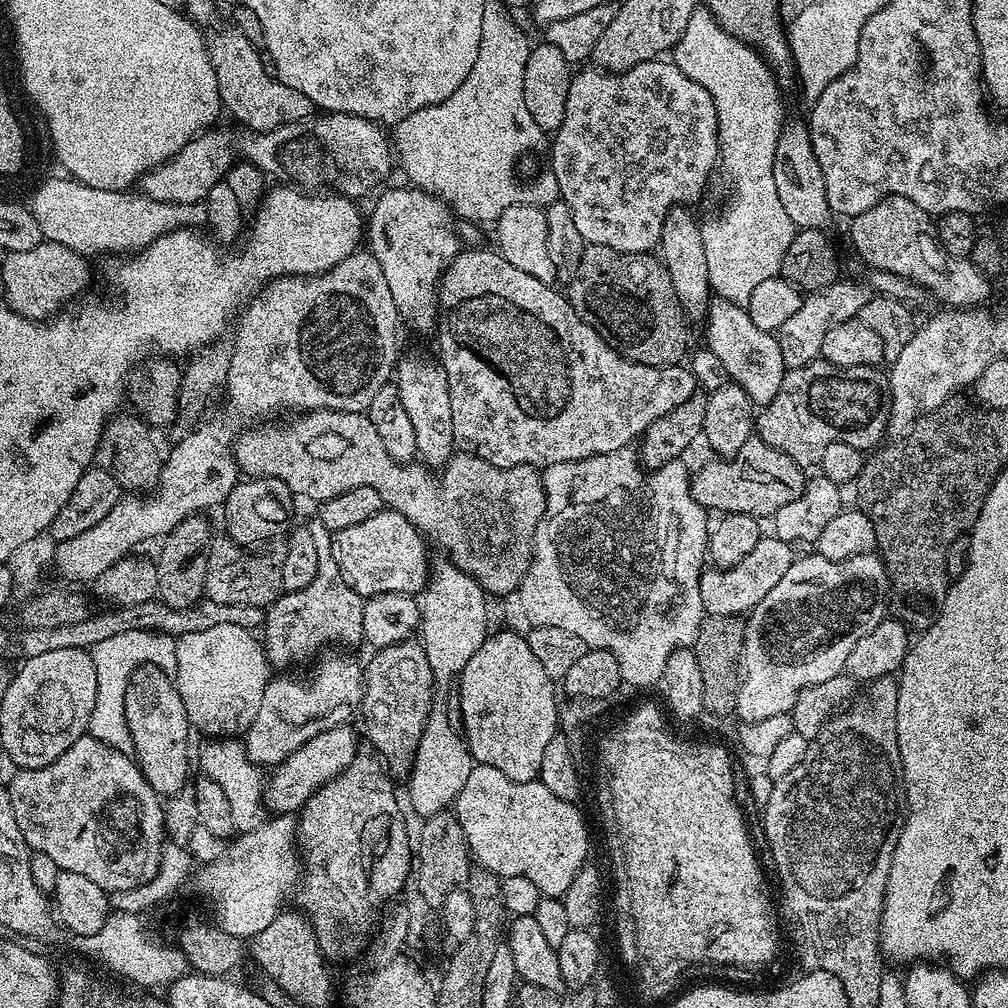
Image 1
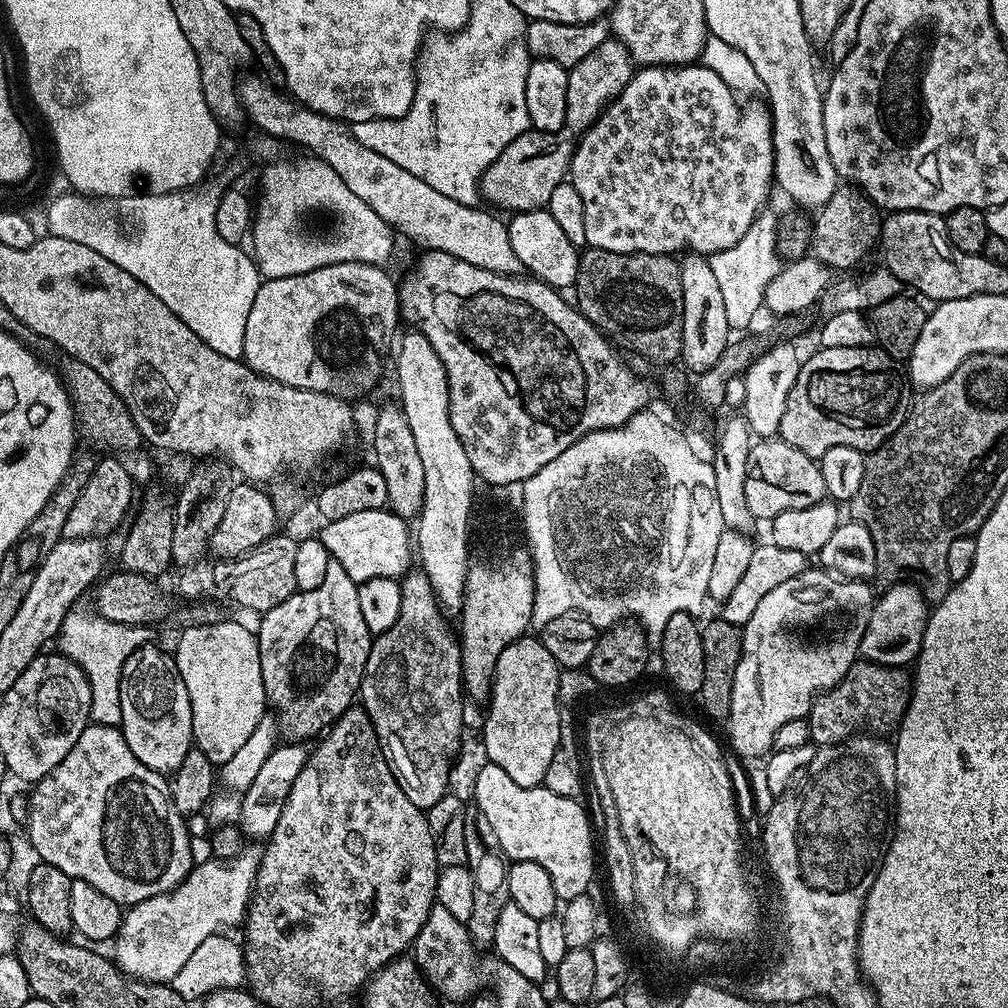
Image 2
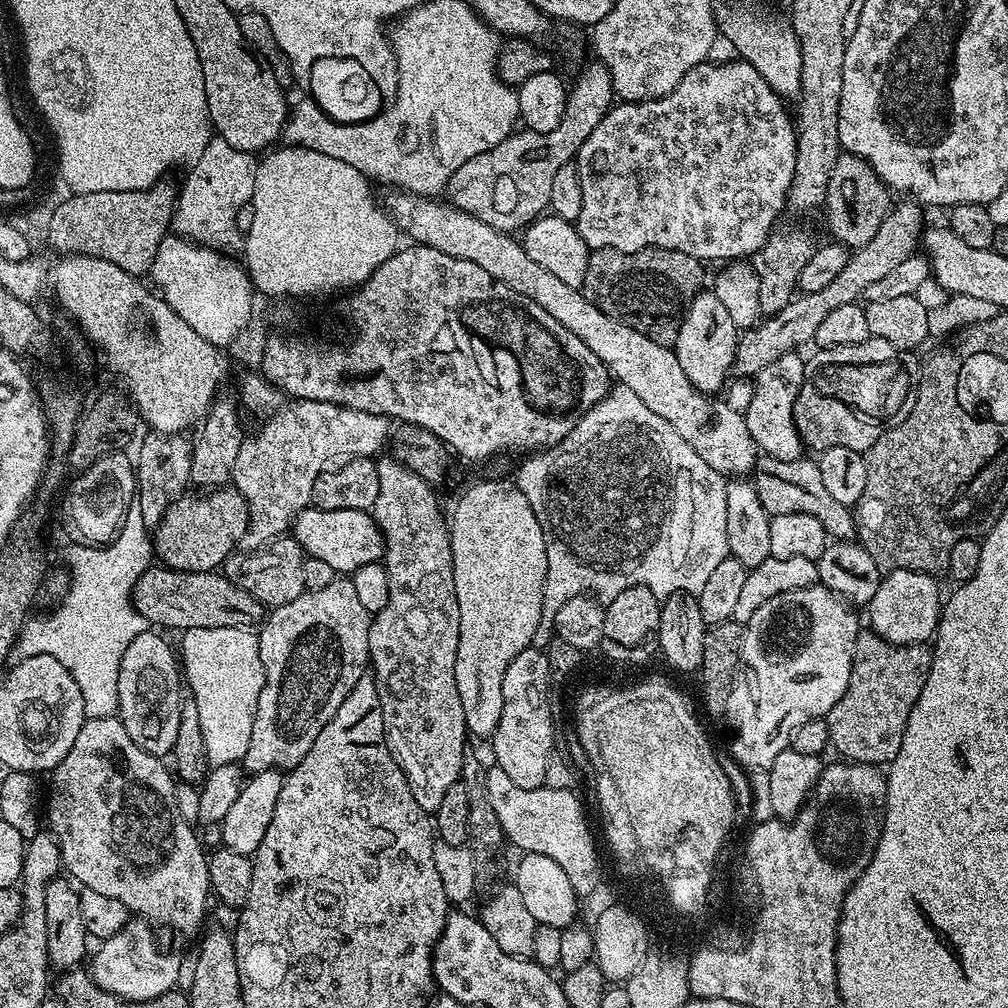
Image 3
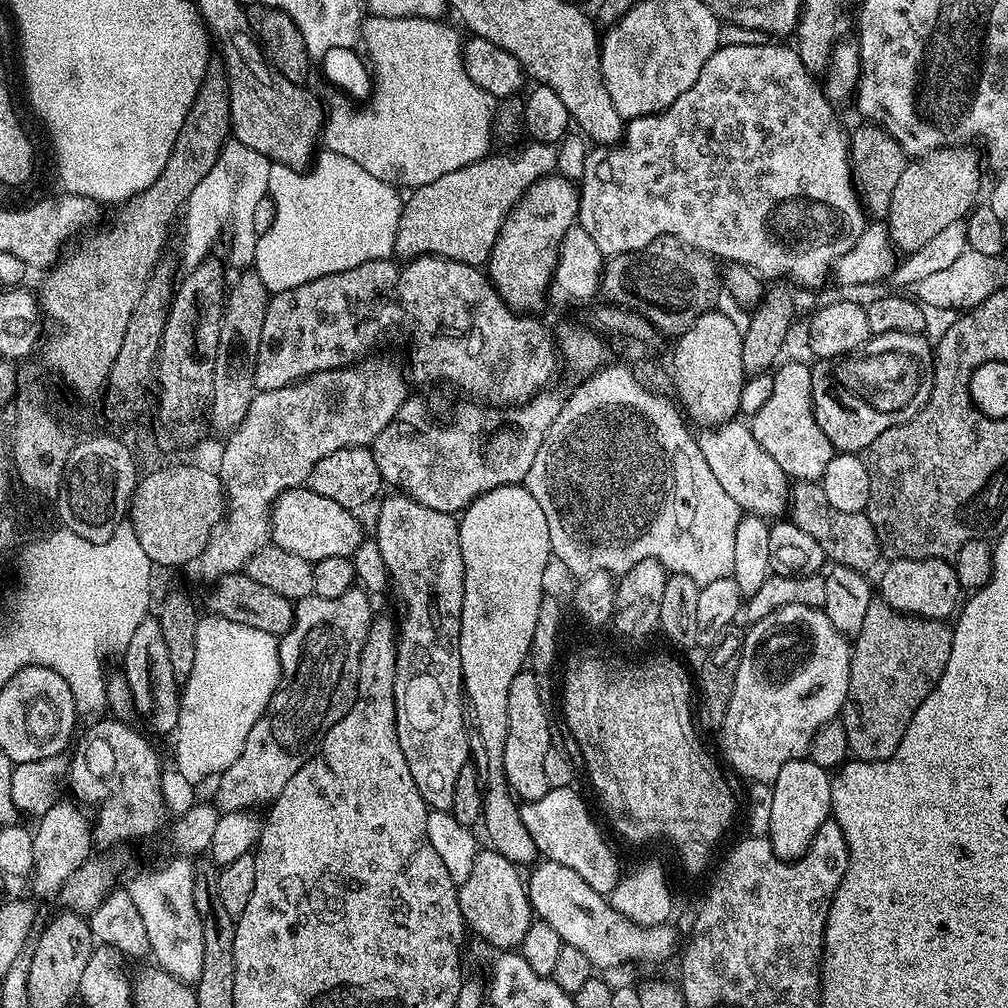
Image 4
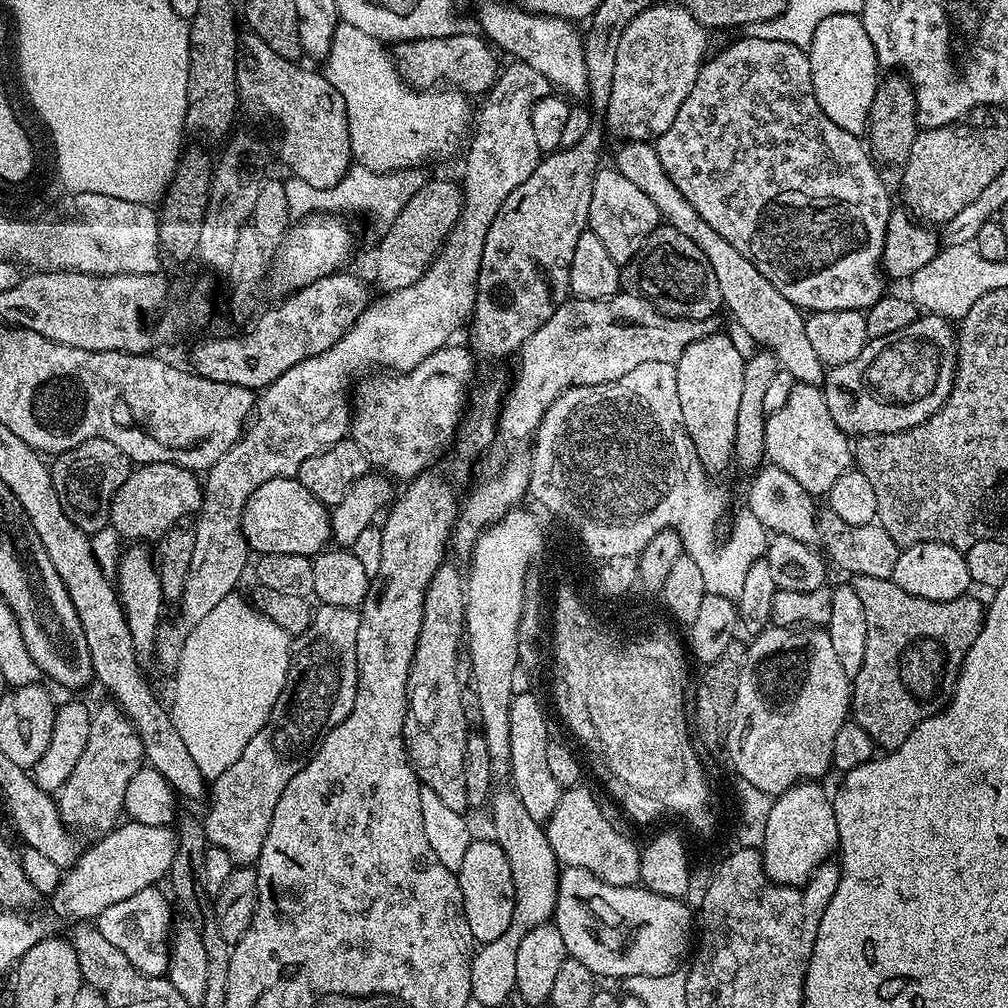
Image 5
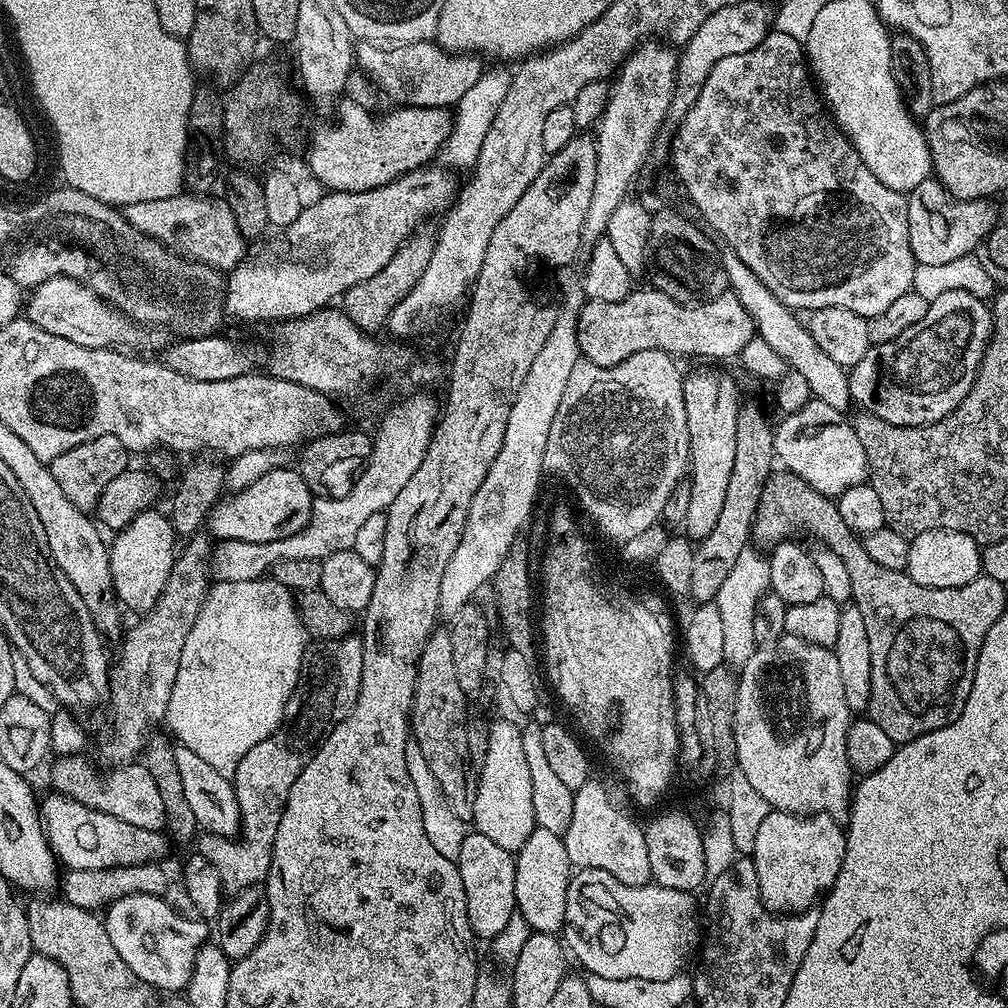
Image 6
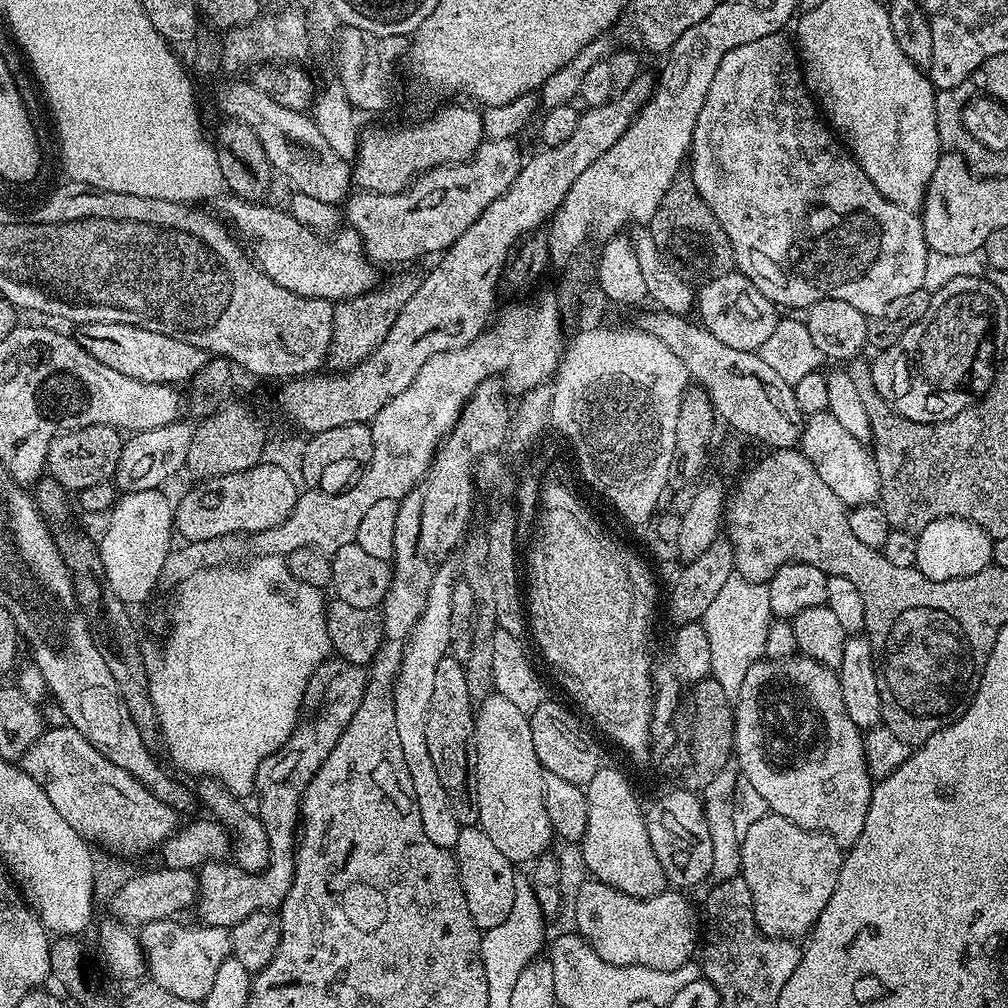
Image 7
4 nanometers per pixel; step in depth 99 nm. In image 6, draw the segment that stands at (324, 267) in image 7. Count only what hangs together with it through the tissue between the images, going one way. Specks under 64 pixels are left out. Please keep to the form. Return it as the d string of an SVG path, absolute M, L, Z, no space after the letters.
M181 194L158 198L158 202L125 204L122 211L130 226L137 228L143 236L158 240L169 249L177 248L182 255L200 264L231 270L245 263L246 238L240 233L231 203L227 199L212 201L212 198L208 194Z

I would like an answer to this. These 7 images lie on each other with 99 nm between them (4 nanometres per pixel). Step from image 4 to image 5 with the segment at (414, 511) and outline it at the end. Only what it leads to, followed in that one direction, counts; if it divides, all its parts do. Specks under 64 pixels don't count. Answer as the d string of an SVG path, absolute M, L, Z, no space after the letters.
M451 562L441 564L434 574L430 586L424 595L424 617L422 630L418 634L418 646L414 650L414 662L408 679L408 713L404 719L404 745L412 769L416 771L416 779L423 787L434 790L450 810L461 814L469 811L466 798L466 783L463 778L463 759L470 727L462 712L460 684L455 677L455 664L461 658L462 641L466 636L464 626L464 606L466 603L466 588L462 583L462 572Z

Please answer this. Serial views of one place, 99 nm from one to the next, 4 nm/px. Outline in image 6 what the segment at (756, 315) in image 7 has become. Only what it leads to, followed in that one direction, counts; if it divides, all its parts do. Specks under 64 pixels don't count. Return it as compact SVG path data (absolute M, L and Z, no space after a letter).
M645 286L637 287L629 292L622 302L598 302L588 300L584 309L580 312L576 332L580 336L580 350L583 359L602 366L612 368L620 364L626 358L638 354L642 350L658 350L666 352L673 358L680 356L709 356L709 361L724 362L731 356L739 357L743 347L756 335L756 324L750 318L746 306L733 294L731 290L715 296L712 300L705 300L703 304L680 304L672 300L666 294L662 294L657 288Z

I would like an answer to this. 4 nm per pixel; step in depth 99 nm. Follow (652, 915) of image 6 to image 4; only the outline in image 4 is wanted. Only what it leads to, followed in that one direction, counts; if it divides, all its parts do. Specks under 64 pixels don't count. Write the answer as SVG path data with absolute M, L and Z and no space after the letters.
M541 859L532 870L532 873L527 873L526 883L533 913L550 926L554 926L554 930L558 930L560 939L565 944L578 946L578 950L582 950L582 954L586 954L586 958L590 958L590 962L597 969L616 968L619 964L630 963L631 960L664 960L671 954L672 947L676 944L676 938L678 939L675 927L669 926L667 923L644 927L628 920L622 913L612 908L605 893L586 886L586 882L582 882L579 874L574 874L574 870L570 870L570 866L562 866L562 862Z

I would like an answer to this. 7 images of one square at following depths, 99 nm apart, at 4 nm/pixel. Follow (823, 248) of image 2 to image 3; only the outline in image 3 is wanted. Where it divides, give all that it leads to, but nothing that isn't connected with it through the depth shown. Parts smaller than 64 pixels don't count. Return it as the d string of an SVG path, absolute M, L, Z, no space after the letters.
M842 154L836 159L828 183L826 222L833 235L831 237L837 243L850 250L866 245L877 234L878 227L893 207L893 193L880 181L878 174L865 160L847 154Z

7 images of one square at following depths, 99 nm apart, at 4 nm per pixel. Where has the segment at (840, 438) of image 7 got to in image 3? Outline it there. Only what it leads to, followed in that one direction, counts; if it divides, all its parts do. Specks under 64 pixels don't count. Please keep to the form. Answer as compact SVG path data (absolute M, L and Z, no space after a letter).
M799 351L787 352L778 358L778 362L770 362L766 370L755 376L755 388L749 409L744 413L744 421L750 430L750 438L754 438L757 449L765 456L773 456L779 460L801 459L802 441L792 421L792 404L796 401L798 390L804 381L805 357Z

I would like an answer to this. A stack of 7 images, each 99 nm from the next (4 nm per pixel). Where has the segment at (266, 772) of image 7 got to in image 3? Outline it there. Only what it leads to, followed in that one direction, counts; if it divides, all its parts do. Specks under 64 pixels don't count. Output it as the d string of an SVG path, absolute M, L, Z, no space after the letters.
M348 578L332 580L330 586L322 586L322 590L314 590L313 592L305 590L301 596L294 598L294 602L286 602L282 606L271 609L267 613L266 619L258 628L260 657L262 658L262 666L264 667L264 689L258 698L256 717L254 718L254 726L250 734L250 746L246 750L242 761L242 768L245 773L255 774L258 772L271 772L273 770L291 770L298 766L298 762L302 762L302 758L306 758L306 754L310 754L310 746L314 746L314 738L318 738L318 734L322 734L326 722L330 722L330 718L334 718L334 714L338 714L338 706L342 706L342 702L346 702L350 690L354 690L358 678L365 675L366 669L369 667L369 623L370 614L366 610L366 606L362 606L362 602L358 602L358 594L354 590L351 579Z

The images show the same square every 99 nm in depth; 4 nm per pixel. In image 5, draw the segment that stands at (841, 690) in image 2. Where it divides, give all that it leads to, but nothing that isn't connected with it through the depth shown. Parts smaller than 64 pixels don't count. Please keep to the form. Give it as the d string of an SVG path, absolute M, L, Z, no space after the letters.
M852 576L850 583L862 602L868 627L862 670L858 670L858 674L850 680L850 716L855 724L866 730L866 734L870 734L873 745L880 747L881 744L881 749L891 750L906 742L914 725L936 715L948 703L962 662L970 646L974 646L978 630L982 630L984 625L986 608L972 594L946 602L918 598L914 594L906 594L906 590L902 590L902 586L898 586L891 579Z

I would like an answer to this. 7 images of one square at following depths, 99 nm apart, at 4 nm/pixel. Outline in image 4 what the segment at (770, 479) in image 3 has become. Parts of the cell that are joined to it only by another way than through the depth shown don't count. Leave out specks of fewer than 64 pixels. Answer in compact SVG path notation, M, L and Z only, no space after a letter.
M801 480L790 488L790 520L798 526L798 530L806 530L818 546L822 546L825 557L833 565L842 564L859 572L867 573L868 568L882 560L878 534L864 512L846 514L846 510L834 510L830 502L826 502L826 494L819 482Z

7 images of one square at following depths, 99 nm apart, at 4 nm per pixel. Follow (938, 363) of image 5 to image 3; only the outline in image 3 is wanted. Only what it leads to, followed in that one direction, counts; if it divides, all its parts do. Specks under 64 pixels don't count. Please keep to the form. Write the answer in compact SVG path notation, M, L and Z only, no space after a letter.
M869 338L854 346L838 346L808 356L804 381L792 404L792 421L801 441L815 450L850 446L867 453L887 428L906 422L914 410L916 389L922 376L917 353L890 346L890 342Z

